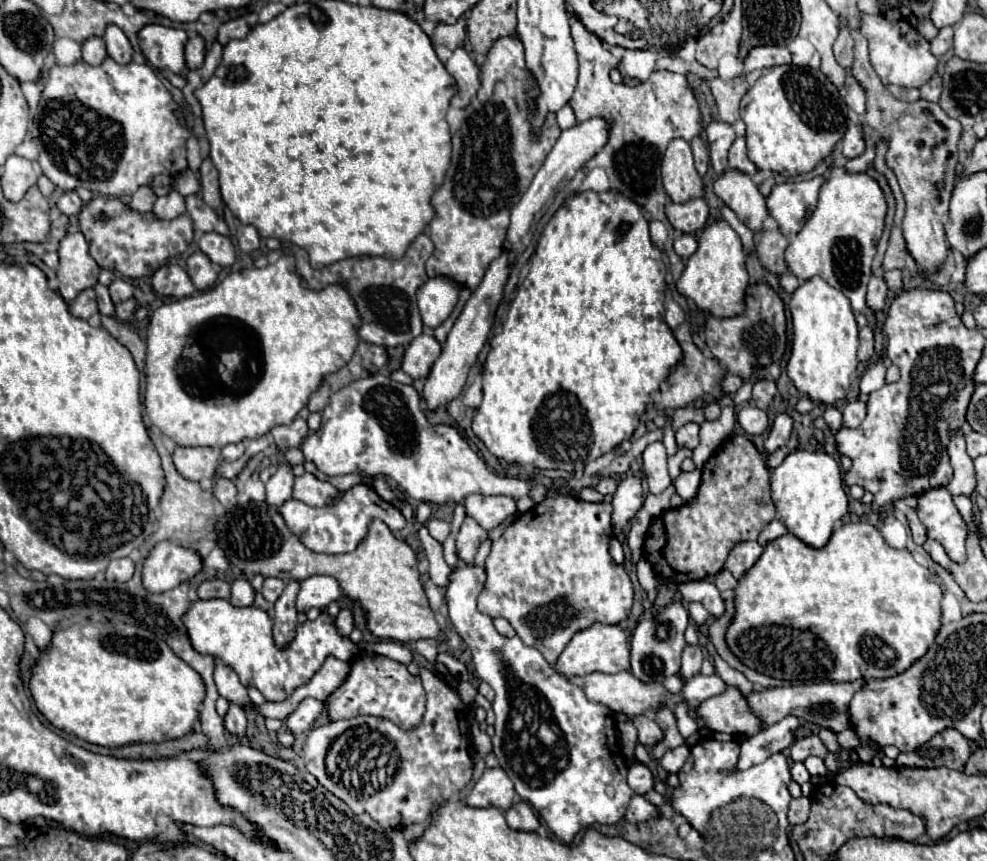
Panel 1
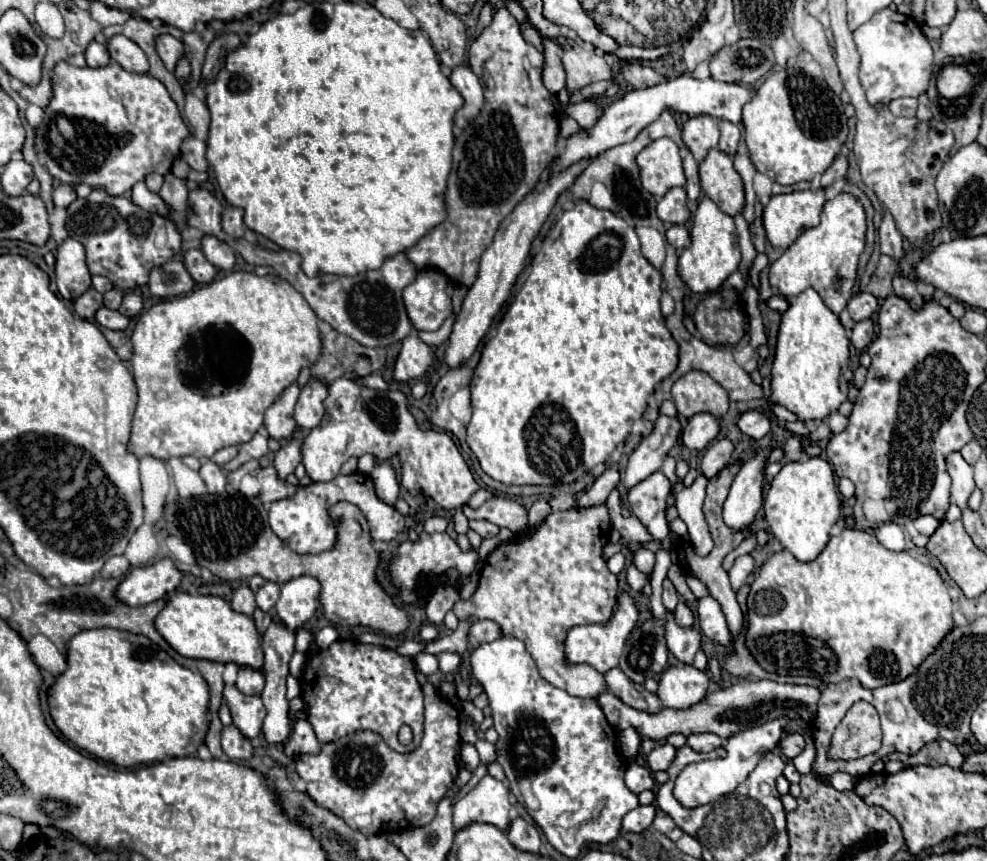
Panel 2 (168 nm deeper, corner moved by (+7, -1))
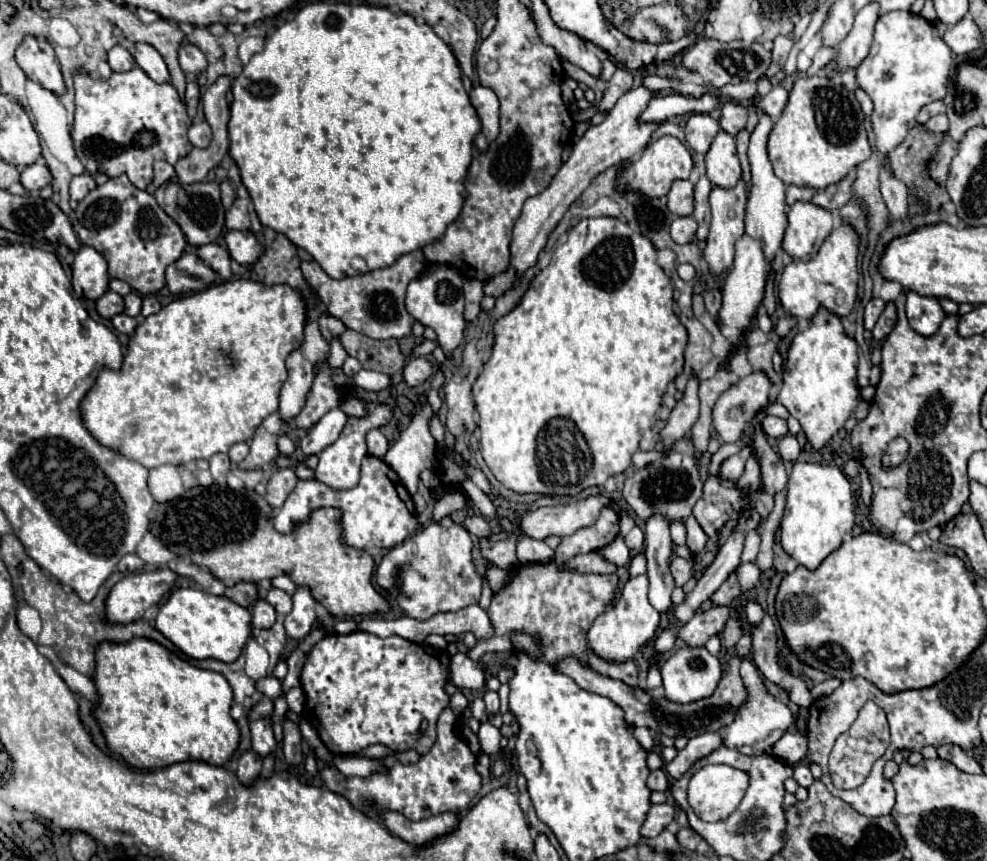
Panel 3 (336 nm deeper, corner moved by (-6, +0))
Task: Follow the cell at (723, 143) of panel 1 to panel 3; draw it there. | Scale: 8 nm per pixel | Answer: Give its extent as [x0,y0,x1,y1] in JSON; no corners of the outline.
[685,113,721,153]

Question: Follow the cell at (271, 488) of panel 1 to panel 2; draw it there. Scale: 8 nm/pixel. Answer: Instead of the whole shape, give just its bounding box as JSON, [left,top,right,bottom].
[274,438,304,478]

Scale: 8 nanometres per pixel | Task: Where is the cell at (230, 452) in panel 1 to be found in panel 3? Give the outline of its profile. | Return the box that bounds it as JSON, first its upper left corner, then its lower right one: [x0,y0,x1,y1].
[229,443,249,463]

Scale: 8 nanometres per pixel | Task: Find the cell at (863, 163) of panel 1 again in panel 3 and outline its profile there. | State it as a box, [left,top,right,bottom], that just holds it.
[783,201,833,259]

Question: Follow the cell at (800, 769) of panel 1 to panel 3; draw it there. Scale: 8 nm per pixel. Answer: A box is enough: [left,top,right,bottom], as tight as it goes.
[795,763,815,787]

